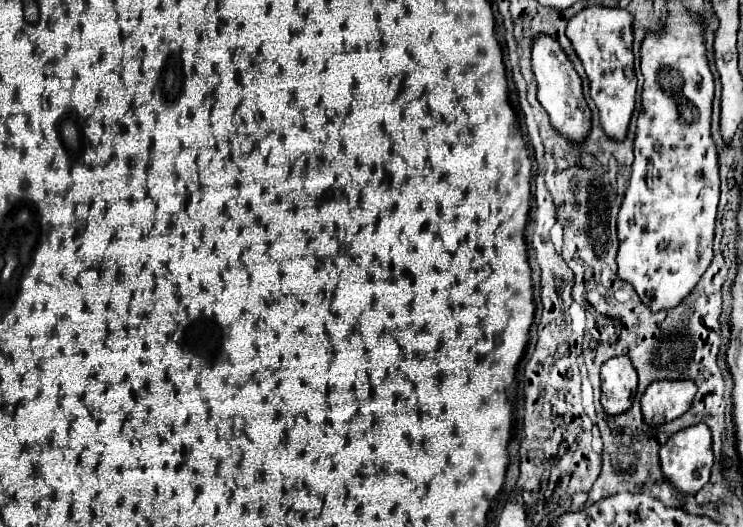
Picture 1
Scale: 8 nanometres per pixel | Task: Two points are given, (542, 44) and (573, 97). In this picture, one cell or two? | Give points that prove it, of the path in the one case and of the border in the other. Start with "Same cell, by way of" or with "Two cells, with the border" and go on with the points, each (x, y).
Same cell, by way of (553, 75)

